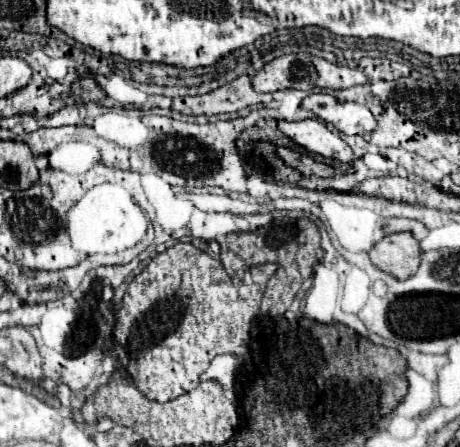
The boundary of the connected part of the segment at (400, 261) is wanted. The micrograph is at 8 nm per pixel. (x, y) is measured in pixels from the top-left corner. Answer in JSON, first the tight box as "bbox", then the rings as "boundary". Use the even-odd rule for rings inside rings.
{"bbox":[370,233,420,279],"boundary":[[[394,233],[378,241],[370,251],[370,261],[396,279],[408,279],[418,271],[420,247],[410,233]]]}

